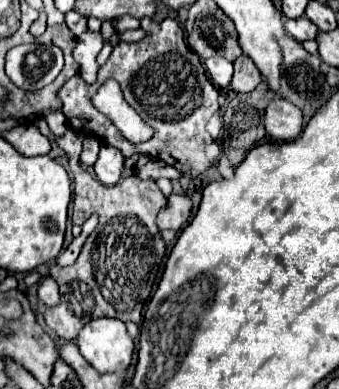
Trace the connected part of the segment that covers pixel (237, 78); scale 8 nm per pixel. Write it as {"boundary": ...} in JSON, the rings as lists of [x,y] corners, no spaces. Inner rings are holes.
{"boundary":[[[240,55],[236,61],[234,61],[234,77],[232,77],[232,83],[230,87],[238,93],[248,93],[252,91],[258,83],[262,81],[262,75],[260,71],[256,69],[256,65],[252,63],[252,59],[248,55]]]}

